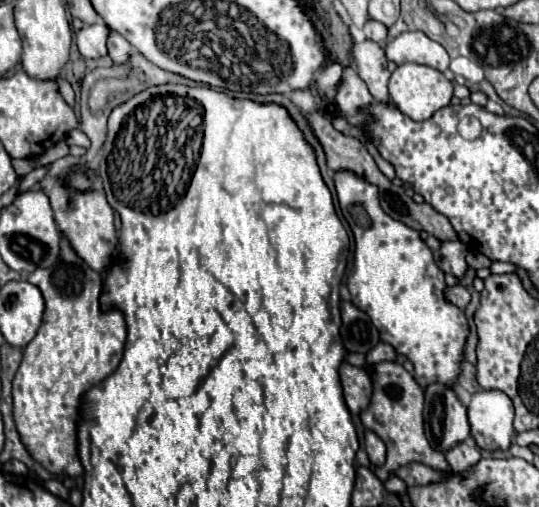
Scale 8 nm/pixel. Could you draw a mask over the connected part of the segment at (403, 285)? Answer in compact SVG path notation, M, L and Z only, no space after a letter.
M337 172L335 188L345 216L351 206L361 204L373 222L371 228L361 228L351 220L351 230L355 234L353 272L347 280L351 302L371 318L383 342L391 344L397 354L413 362L415 380L421 388L431 382L443 382L453 388L459 376L459 362L469 326L463 310L449 304L443 296L443 270L435 264L433 252L417 230L395 222L383 212L377 186L351 172Z

